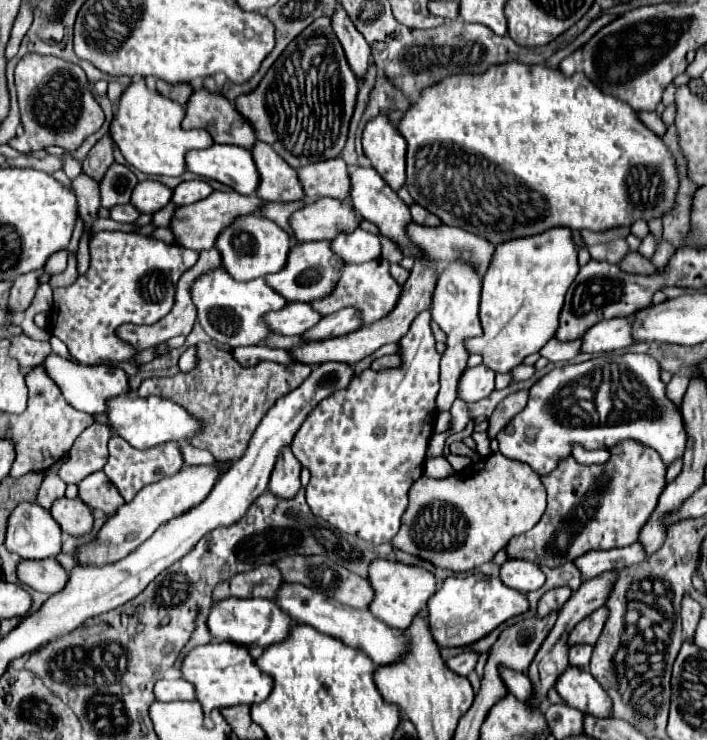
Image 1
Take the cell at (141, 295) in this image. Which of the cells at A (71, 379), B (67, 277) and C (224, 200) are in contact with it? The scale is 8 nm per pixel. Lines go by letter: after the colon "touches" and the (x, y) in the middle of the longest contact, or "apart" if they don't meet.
A: touches (118, 367)
B: touches (67, 285)
C: touches (186, 248)

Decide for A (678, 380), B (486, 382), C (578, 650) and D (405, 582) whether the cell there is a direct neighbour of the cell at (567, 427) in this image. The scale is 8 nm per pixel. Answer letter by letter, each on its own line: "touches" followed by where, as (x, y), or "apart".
A: touches (669, 397)
B: apart
C: apart
D: apart

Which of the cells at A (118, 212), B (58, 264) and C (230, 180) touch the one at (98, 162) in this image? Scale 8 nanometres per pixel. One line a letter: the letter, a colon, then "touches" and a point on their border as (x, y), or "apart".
A: apart
B: apart
C: apart

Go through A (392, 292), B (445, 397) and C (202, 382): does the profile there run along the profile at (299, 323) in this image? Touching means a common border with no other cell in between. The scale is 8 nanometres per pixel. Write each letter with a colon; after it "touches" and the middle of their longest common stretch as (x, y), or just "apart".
A: touches (314, 310)
B: apart
C: apart

